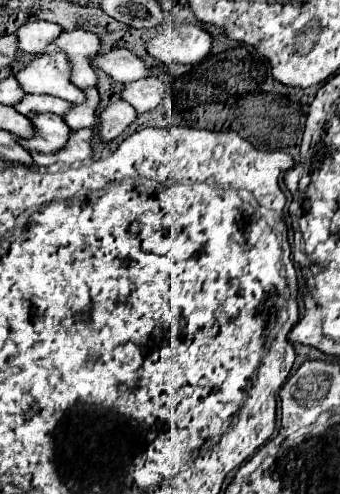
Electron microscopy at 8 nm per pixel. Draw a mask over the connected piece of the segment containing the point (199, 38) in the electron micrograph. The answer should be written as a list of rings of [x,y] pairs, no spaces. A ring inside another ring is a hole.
[[[178,25],[168,33],[160,33],[158,37],[146,43],[148,53],[162,61],[164,65],[170,63],[190,63],[196,65],[204,61],[212,51],[214,37],[200,25]]]

